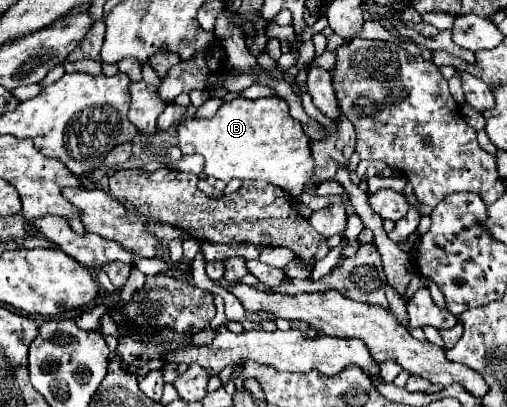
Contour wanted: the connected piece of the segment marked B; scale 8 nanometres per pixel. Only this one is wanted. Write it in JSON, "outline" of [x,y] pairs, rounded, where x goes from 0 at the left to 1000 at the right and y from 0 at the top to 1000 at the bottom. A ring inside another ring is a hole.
{"outline":[[[525,238],[525,243],[462,243],[442,253],[422,287],[414,292],[363,292],[347,312],[351,327],[351,361],[363,381],[398,381],[402,386],[402,430],[454,450],[458,440],[497,440],[497,445],[529,445],[548,455],[564,474],[588,484],[600,459],[611,450],[619,425],[619,396],[611,381],[611,337],[600,327],[592,297],[576,292],[568,278],[568,253],[552,238]]]}

